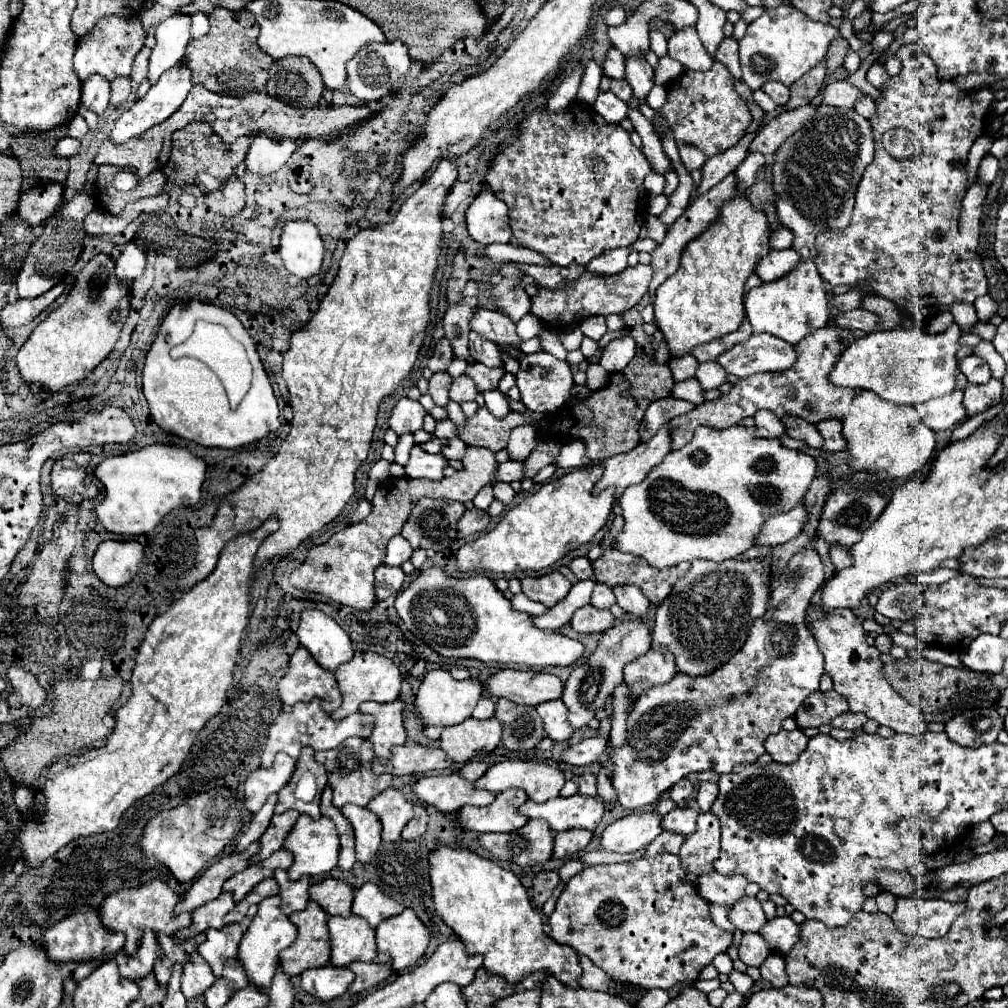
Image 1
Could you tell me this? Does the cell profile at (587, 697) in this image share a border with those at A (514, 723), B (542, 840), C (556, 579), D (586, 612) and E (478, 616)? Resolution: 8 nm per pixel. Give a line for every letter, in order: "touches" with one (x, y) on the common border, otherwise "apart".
A: apart
B: apart
C: apart
D: touches (608, 628)
E: touches (579, 663)

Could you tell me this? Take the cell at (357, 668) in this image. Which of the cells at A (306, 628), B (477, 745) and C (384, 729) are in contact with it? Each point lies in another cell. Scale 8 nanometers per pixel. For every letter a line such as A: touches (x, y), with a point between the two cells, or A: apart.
A: touches (344, 663)
B: apart
C: touches (375, 702)

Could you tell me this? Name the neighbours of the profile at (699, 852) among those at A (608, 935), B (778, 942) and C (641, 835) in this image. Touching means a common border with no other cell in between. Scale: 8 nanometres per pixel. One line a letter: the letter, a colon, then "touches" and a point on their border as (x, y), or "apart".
A: touches (680, 863)
B: apart
C: apart

